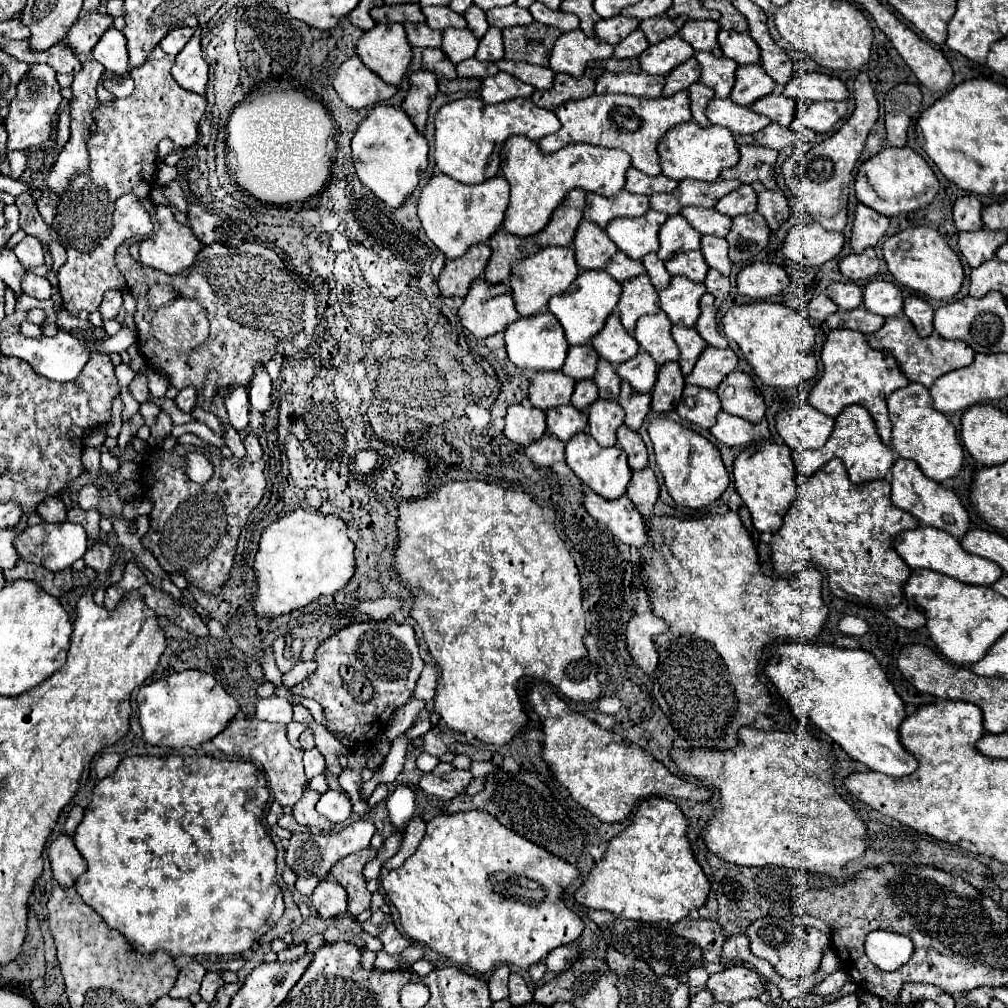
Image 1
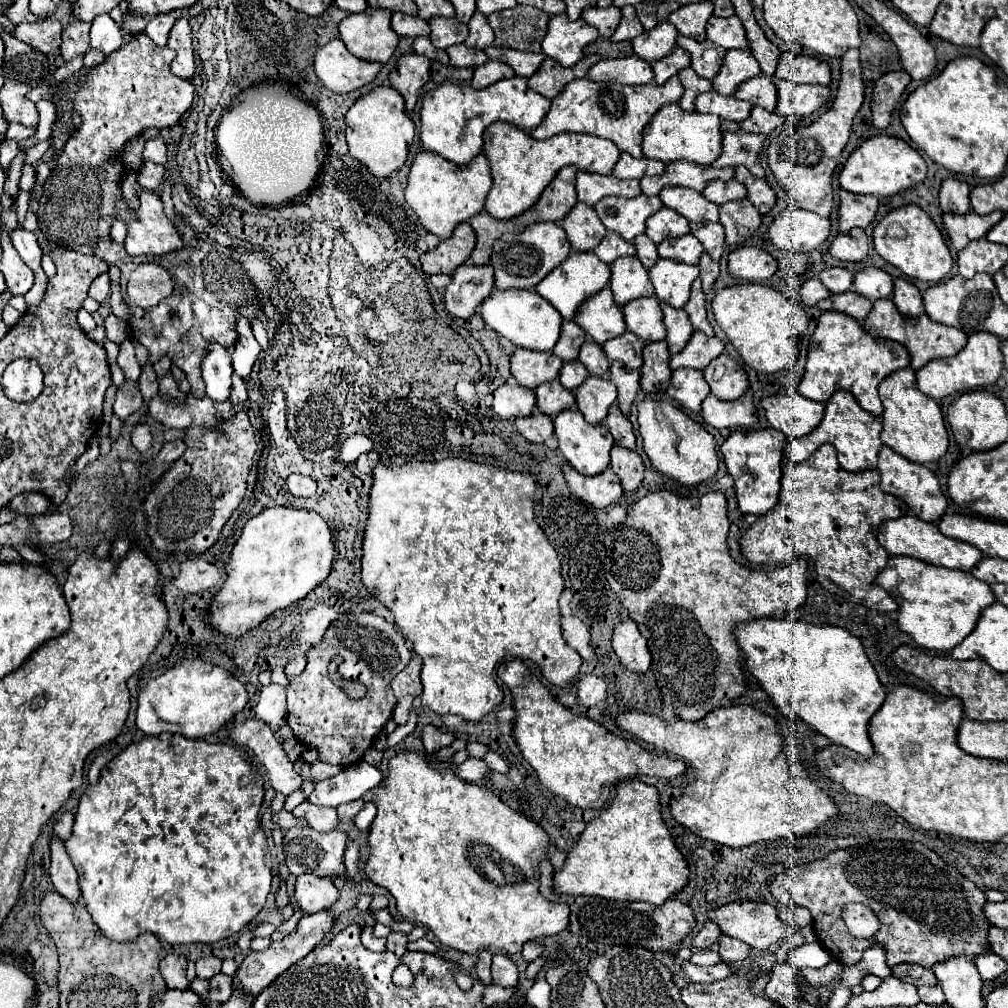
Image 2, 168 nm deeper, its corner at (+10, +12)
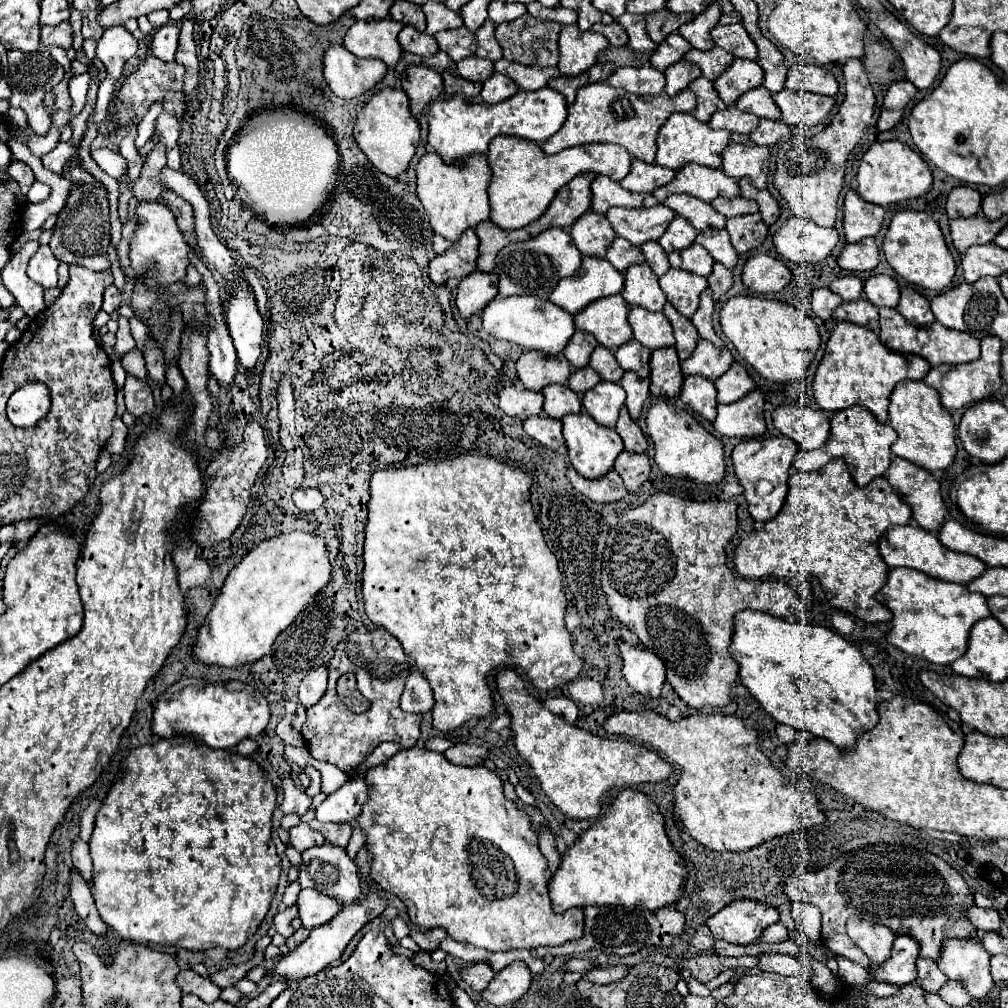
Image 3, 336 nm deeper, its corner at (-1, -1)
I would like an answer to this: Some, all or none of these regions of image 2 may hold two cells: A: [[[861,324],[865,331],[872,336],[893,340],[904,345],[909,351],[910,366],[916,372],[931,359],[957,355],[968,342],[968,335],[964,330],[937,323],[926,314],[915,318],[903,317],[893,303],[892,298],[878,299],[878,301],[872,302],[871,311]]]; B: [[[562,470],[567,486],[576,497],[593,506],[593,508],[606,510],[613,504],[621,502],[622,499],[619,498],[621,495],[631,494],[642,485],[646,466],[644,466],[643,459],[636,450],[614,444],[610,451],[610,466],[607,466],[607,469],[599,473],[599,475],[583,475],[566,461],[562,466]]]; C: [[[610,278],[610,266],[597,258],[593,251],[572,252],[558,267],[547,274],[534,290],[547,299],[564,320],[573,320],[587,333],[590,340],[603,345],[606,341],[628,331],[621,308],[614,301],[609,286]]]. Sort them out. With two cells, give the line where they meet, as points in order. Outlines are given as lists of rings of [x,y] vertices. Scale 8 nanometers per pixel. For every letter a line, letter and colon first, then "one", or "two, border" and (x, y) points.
A: one
B: two, border (610, 465), (610, 469), (618, 477), (621, 487), (626, 493)
C: two, border (608, 285), (605, 285), (591, 295), (574, 312), (572, 319)

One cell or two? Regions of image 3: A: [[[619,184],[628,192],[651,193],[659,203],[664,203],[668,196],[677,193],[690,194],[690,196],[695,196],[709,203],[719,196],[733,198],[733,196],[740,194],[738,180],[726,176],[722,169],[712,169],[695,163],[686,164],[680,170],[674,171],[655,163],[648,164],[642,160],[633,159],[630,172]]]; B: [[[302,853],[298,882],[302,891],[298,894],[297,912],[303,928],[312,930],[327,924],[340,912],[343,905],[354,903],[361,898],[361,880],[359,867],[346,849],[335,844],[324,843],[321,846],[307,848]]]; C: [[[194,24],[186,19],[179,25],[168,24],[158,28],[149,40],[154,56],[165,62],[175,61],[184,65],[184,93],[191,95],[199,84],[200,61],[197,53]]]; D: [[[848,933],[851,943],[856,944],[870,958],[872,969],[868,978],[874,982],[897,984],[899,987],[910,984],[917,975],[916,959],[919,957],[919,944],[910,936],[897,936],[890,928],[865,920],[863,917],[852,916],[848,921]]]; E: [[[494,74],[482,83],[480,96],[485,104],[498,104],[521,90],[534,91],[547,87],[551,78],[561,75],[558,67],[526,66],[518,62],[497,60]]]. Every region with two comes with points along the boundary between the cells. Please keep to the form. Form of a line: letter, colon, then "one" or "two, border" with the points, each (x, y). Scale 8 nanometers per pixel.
A: two, border (676, 171), (675, 176), (668, 183), (660, 185), (650, 192)
B: two, border (303, 889), (315, 888), (334, 897), (342, 905)
C: two, border (180, 24), (174, 55), (175, 60)
D: two, border (897, 936), (892, 942), (889, 957), (872, 968)
E: two, border (495, 71), (505, 73), (520, 88)

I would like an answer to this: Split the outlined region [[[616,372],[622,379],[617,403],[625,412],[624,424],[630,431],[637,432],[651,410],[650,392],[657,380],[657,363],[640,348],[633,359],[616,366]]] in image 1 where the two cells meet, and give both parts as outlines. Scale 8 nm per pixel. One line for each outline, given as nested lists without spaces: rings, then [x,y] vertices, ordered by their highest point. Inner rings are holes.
[[[640,348],[639,353],[616,366],[617,375],[640,393],[652,392],[657,380],[658,366],[647,351]]]
[[[622,381],[617,403],[625,412],[624,424],[630,431],[637,432],[643,425],[643,420],[651,410],[651,399],[650,393],[637,392],[629,383]]]

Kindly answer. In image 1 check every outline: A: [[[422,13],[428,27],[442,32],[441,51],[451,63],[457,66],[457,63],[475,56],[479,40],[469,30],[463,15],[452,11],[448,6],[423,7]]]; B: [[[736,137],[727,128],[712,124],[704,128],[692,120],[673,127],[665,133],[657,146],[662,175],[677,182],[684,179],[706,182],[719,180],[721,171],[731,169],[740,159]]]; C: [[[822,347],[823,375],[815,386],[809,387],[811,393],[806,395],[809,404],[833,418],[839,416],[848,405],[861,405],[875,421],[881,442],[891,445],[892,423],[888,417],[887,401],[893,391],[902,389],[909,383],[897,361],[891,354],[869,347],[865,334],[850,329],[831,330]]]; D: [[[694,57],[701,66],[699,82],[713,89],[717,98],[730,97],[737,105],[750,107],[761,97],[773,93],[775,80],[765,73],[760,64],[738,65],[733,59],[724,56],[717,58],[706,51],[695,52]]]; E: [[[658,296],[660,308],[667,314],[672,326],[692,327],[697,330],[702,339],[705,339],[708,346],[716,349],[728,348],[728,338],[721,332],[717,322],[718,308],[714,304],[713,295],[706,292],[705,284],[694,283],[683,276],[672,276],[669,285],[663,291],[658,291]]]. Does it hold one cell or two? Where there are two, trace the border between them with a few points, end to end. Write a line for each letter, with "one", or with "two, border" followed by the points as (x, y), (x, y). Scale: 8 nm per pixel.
A: two, border (467, 28), (449, 26), (442, 32)
B: one
C: one
D: two, border (738, 65), (735, 69), (735, 78), (728, 94), (729, 96)
E: two, border (705, 291), (699, 299), (699, 314), (694, 322), (694, 327)

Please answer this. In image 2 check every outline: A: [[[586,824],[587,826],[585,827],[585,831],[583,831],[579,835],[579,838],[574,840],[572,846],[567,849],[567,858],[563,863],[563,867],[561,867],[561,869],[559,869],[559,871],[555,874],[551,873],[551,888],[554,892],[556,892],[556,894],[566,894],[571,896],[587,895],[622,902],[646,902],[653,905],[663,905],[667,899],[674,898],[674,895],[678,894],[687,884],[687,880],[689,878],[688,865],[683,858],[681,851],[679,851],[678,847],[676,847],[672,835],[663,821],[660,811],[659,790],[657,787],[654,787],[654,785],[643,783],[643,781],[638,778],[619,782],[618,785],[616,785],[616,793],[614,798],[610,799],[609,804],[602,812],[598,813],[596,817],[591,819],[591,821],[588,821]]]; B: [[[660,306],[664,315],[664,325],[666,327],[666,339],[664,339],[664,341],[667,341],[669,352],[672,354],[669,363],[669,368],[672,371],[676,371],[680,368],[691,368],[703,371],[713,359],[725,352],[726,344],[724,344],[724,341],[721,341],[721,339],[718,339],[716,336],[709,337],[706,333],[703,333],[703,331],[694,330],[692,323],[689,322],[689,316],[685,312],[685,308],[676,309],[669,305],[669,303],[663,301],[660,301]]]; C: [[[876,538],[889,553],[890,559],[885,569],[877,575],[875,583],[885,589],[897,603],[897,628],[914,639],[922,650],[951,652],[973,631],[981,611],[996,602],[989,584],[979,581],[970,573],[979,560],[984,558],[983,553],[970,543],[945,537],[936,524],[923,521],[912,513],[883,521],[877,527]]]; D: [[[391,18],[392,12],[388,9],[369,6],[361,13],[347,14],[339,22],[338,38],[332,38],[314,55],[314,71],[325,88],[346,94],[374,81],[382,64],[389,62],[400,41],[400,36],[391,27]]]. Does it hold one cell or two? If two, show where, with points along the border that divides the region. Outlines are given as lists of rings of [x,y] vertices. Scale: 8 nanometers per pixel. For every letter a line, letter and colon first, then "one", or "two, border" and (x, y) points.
A: one
B: two, border (694, 330), (684, 347), (672, 354)
C: two, border (890, 556), (912, 556), (931, 564), (969, 572)
D: two, border (338, 37), (359, 58), (378, 61), (381, 64)

